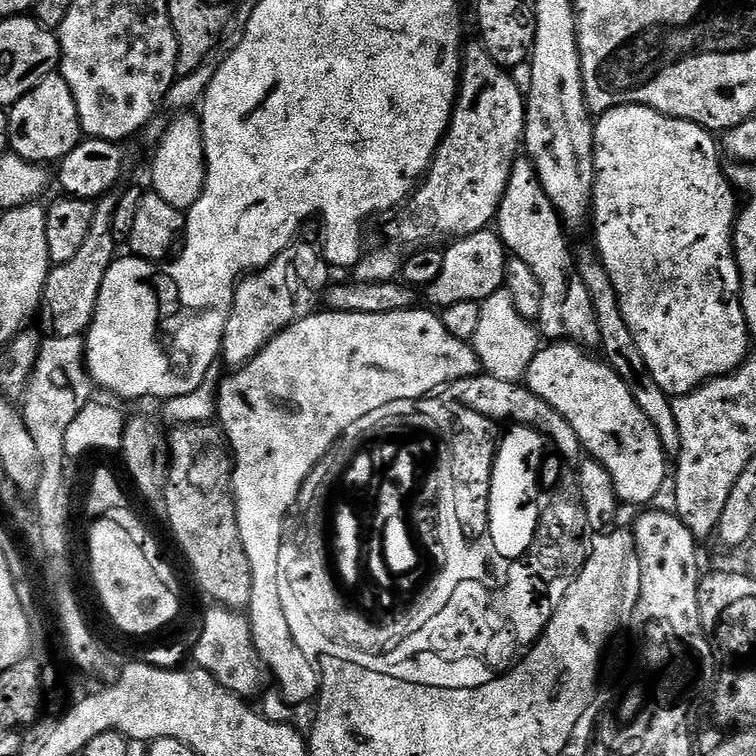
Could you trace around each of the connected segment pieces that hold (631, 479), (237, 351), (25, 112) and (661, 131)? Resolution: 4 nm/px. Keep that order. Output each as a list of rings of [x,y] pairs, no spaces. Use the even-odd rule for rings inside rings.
[[[552,342],[547,346],[537,351],[523,383],[570,422],[580,440],[580,448],[588,451],[585,453],[591,459],[606,466],[620,501],[651,505],[648,503],[663,490],[664,479],[667,476],[669,479],[670,464],[662,442],[658,442],[658,434],[654,434],[654,426],[650,426],[650,418],[638,410],[638,402],[630,398],[626,382],[622,382],[603,359],[592,357],[578,344]]]
[[[293,242],[286,251],[278,253],[259,274],[243,277],[232,299],[224,341],[220,343],[222,360],[229,364],[229,369],[244,367],[278,333],[317,311],[318,303],[330,284],[328,272],[330,265],[324,261],[324,253],[317,245],[315,248],[312,244]]]
[[[59,74],[42,78],[42,82],[38,82],[38,86],[30,90],[30,94],[11,105],[8,117],[9,149],[31,164],[55,165],[70,154],[82,139],[78,106],[74,106],[74,94],[70,94],[70,86],[66,86],[64,77]]]
[[[623,104],[603,113],[594,124],[594,190],[592,191],[592,214],[590,228],[596,231],[596,248],[600,263],[603,264],[614,290],[618,294],[618,302],[622,310],[622,318],[626,318],[626,326],[630,326],[630,334],[634,334],[634,342],[638,342],[638,350],[642,350],[642,358],[654,374],[654,382],[662,386],[669,397],[685,396],[699,388],[707,380],[719,376],[729,376],[740,367],[749,355],[748,323],[740,305],[740,271],[736,265],[734,247],[734,229],[738,215],[738,193],[728,181],[725,165],[720,165],[722,156],[718,140],[708,129],[698,126],[689,120],[679,120],[673,116],[664,116],[653,108],[641,104]]]

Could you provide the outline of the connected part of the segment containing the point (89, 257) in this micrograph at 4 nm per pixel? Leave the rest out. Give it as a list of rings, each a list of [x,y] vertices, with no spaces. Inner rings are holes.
[[[107,194],[95,201],[86,242],[82,242],[78,254],[74,254],[70,262],[55,265],[46,278],[42,312],[43,315],[48,315],[48,320],[52,323],[51,331],[55,335],[84,336],[92,325],[92,315],[96,312],[98,294],[106,278],[106,270],[110,270],[112,261],[118,256],[118,241],[112,237],[112,218],[119,201],[120,197],[116,194]]]

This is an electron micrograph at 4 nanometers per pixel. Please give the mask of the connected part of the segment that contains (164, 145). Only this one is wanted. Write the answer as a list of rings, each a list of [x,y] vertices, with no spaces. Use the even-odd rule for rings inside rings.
[[[180,114],[175,121],[169,123],[163,138],[155,145],[156,153],[152,156],[151,191],[162,198],[162,202],[170,202],[170,206],[187,210],[198,202],[204,193],[206,166],[204,165],[204,140],[201,138],[200,117],[196,114]]]

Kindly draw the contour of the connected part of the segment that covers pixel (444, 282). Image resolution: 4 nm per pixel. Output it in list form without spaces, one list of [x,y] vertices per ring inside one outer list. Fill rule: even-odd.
[[[485,230],[453,240],[443,249],[443,254],[442,270],[426,288],[433,309],[449,308],[454,302],[482,302],[504,288],[506,249],[495,231]]]

